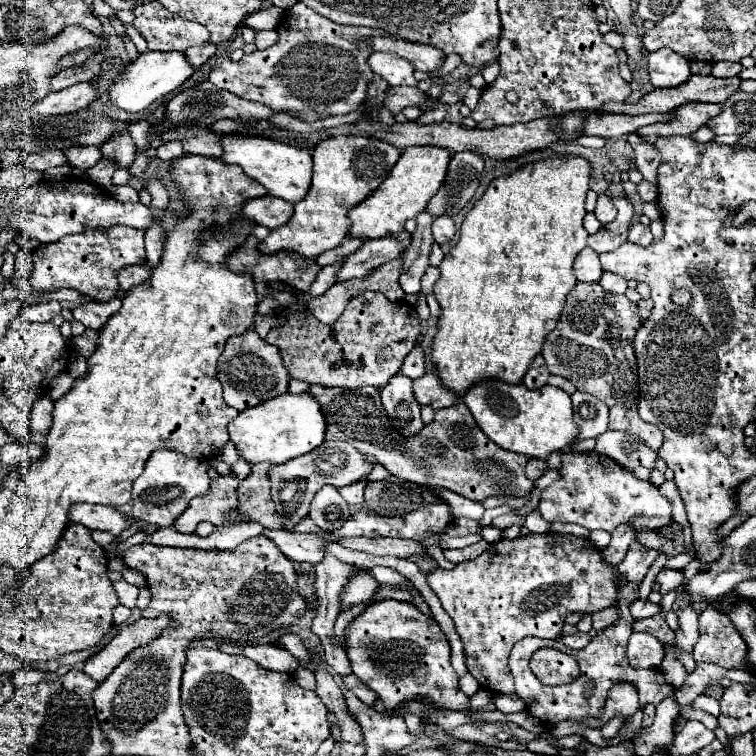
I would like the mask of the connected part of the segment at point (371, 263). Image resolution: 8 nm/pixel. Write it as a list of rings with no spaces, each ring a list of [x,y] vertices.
[[[405,230],[397,238],[381,238],[381,240],[365,242],[357,252],[345,258],[345,262],[337,272],[337,282],[367,276],[373,268],[397,258],[397,254],[403,252],[409,246],[409,242],[411,242],[411,234]]]

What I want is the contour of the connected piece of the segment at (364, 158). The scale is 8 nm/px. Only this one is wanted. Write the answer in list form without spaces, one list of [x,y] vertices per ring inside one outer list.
[[[333,136],[327,140],[321,140],[313,148],[313,182],[309,192],[305,194],[303,200],[293,204],[293,216],[289,218],[287,224],[275,228],[263,242],[259,242],[261,254],[277,254],[277,250],[287,250],[287,252],[297,252],[307,258],[319,256],[321,252],[329,248],[337,248],[341,240],[347,236],[351,222],[347,218],[347,210],[357,206],[361,200],[365,200],[367,194],[371,194],[391,172],[395,162],[399,160],[399,150],[383,140],[377,138],[365,138],[365,136]]]

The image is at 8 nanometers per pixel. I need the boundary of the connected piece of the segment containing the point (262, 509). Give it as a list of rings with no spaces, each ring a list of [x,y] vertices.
[[[251,466],[249,476],[239,482],[237,496],[243,500],[243,510],[249,510],[251,520],[265,528],[281,528],[285,516],[275,512],[275,504],[269,494],[269,468],[271,466]]]

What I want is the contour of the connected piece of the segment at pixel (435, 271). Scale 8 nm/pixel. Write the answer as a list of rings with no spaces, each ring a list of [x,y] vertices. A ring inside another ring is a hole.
[[[429,266],[427,272],[425,272],[423,278],[421,278],[421,292],[419,292],[419,294],[423,294],[423,296],[431,294],[431,292],[433,292],[433,284],[435,284],[437,278],[439,278],[439,268]]]

